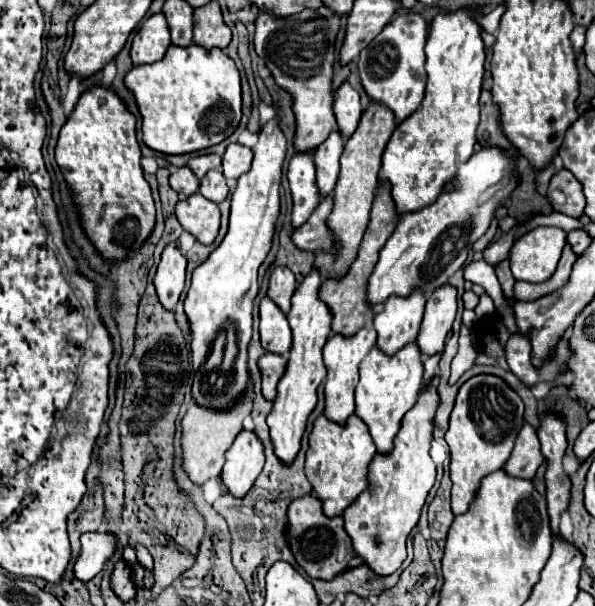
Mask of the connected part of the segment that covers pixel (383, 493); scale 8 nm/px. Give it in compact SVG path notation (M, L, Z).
M438 375L420 389L416 405L404 415L402 427L400 427L398 435L394 437L392 451L388 451L388 455L376 453L374 459L370 461L366 493L362 491L358 495L358 499L344 511L344 527L346 527L348 535L352 537L354 551L358 555L362 555L364 563L370 565L372 571L378 575L394 573L406 559L406 537L418 523L426 495L432 489L434 479L436 479L436 465L430 457L430 443L432 443L432 433L434 433L434 411L438 409L438 389L436 387L438 387Z

